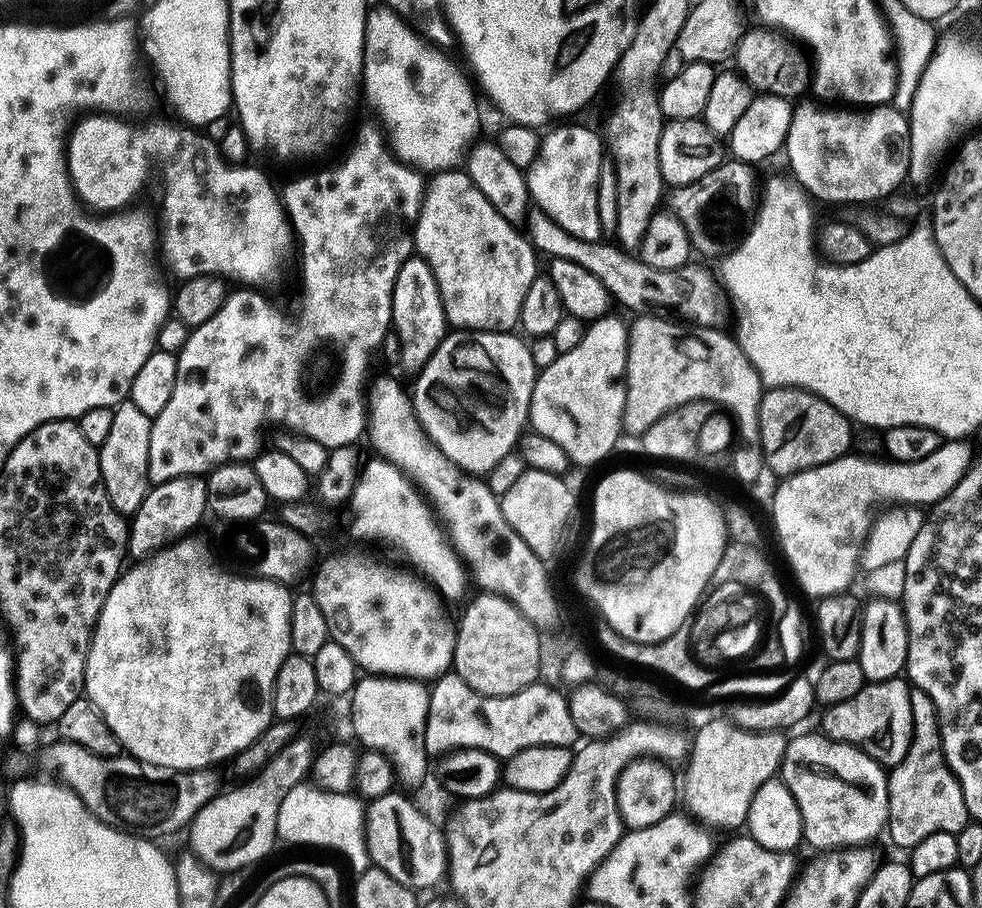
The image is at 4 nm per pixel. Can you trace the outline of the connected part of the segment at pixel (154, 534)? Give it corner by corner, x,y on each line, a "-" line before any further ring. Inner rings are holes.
179,476
170,482
149,487
142,506
138,506
138,510
130,516
128,556
144,558
177,538
187,537
191,533
188,531
198,527
207,512
208,482
204,476

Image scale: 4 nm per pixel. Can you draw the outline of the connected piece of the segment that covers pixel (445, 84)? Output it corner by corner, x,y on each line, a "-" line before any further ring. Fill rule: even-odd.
386,4
381,6
371,7
368,12
367,22
364,25
364,74
362,77
362,92
366,94
369,104
374,108
378,114
389,151
401,164
408,167
413,167
422,172
435,173
437,171
449,171
457,169
466,159
468,151
473,147
476,138
479,135
480,129
480,101
478,102
476,90
473,83
466,81
461,70
448,58
437,45
432,44
421,34
416,32
414,28
407,21
401,19
399,15
392,8

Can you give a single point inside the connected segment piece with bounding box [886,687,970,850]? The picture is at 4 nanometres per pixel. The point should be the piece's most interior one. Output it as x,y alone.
924,798

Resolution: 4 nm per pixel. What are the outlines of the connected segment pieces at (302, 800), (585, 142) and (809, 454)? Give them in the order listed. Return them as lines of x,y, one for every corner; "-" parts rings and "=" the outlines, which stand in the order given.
301,784
297,788
291,788
286,798
280,800
276,835
281,841
289,840
292,844
337,848
352,863
353,873
359,874
370,866
368,847
364,841
365,811
365,805
355,795
323,792
314,786
=
564,122
553,132
543,133
536,160
526,169
528,195
535,207
547,214
562,230
583,240
599,241
598,182
600,166
605,163
606,152
602,140
580,124
=
770,388
760,397
760,443
767,471
787,478
849,455
852,428
848,417
805,388

